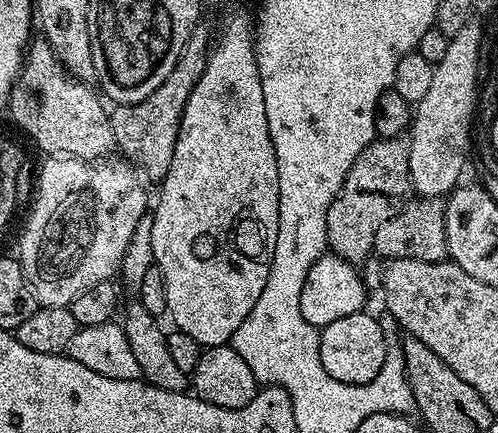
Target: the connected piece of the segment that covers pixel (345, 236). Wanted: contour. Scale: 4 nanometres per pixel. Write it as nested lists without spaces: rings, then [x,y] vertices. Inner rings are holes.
[[[404,137],[371,141],[350,167],[334,203],[330,203],[330,211],[326,211],[328,249],[353,263],[369,260],[374,253],[374,235],[378,235],[378,227],[394,219],[413,193],[408,141]]]

